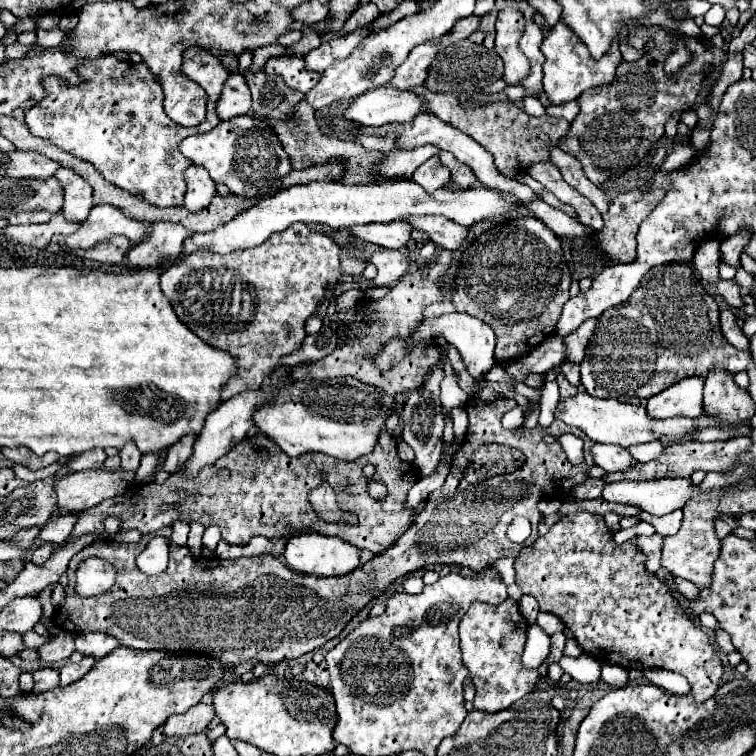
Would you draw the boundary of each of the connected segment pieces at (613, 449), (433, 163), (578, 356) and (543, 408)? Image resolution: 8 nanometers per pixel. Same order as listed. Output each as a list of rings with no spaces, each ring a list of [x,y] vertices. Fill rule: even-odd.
[[[594,444],[592,446],[594,464],[600,466],[604,472],[626,470],[634,460],[626,448],[618,448],[618,444]]]
[[[434,156],[430,160],[426,160],[412,176],[414,182],[418,182],[426,192],[434,192],[442,186],[450,184],[450,172],[446,166],[442,166],[440,158]]]
[[[586,320],[576,332],[566,336],[566,340],[564,340],[564,344],[566,344],[566,358],[564,358],[564,362],[568,362],[568,364],[582,364],[584,348],[588,344],[588,338],[592,334],[594,324],[596,324],[596,320]]]
[[[546,381],[540,395],[540,416],[538,420],[540,426],[548,427],[551,425],[559,399],[560,393],[556,381]]]

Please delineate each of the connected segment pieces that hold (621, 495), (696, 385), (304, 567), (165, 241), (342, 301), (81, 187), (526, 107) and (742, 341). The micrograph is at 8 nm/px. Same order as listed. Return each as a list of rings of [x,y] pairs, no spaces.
[[[684,478],[648,480],[648,482],[622,480],[606,484],[602,490],[602,500],[636,506],[654,516],[664,516],[678,508],[684,508],[686,500],[690,500],[692,496],[694,496],[692,484]]]
[[[696,376],[680,380],[660,394],[652,396],[646,404],[650,418],[670,418],[670,416],[688,416],[698,418],[702,410],[702,388],[704,382]]]
[[[306,532],[302,536],[290,538],[284,550],[284,558],[286,558],[286,564],[296,572],[314,574],[314,576],[342,576],[360,566],[356,546],[342,540],[340,536],[324,536],[318,532]]]
[[[154,222],[150,236],[134,244],[134,248],[128,252],[128,260],[134,268],[140,268],[154,266],[164,256],[178,256],[182,252],[184,240],[190,234],[192,232],[186,230],[182,224]]]
[[[354,290],[354,292],[344,292],[338,296],[338,304],[336,304],[336,310],[346,310],[346,308],[352,308],[364,294]]]
[[[58,168],[54,176],[62,182],[64,188],[62,212],[66,212],[70,220],[86,220],[90,208],[94,206],[90,184],[70,168]]]
[[[527,96],[523,99],[523,110],[532,116],[540,117],[546,114],[545,107],[534,97]]]
[[[722,310],[720,312],[720,324],[722,324],[722,332],[724,332],[724,338],[738,350],[750,350],[750,340],[744,336],[742,328],[736,324],[736,318],[730,310]]]

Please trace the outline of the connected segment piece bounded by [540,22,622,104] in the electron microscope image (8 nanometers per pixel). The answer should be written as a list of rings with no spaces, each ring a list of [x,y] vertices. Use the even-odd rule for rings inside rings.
[[[558,22],[552,28],[552,32],[544,38],[540,50],[546,56],[542,84],[544,84],[546,96],[548,96],[548,100],[552,104],[564,104],[564,102],[576,100],[582,92],[586,92],[586,90],[590,90],[594,86],[610,84],[614,80],[616,66],[622,62],[622,54],[618,50],[618,42],[616,40],[612,42],[610,50],[600,60],[594,60],[590,56],[588,48],[586,48],[586,44],[564,22]]]

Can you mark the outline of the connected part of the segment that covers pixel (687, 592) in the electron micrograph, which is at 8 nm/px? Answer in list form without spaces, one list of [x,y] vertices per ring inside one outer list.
[[[674,578],[674,586],[676,586],[676,590],[678,590],[682,596],[686,596],[688,600],[696,600],[696,598],[700,596],[700,590],[698,590],[694,584],[686,582],[686,580]]]

